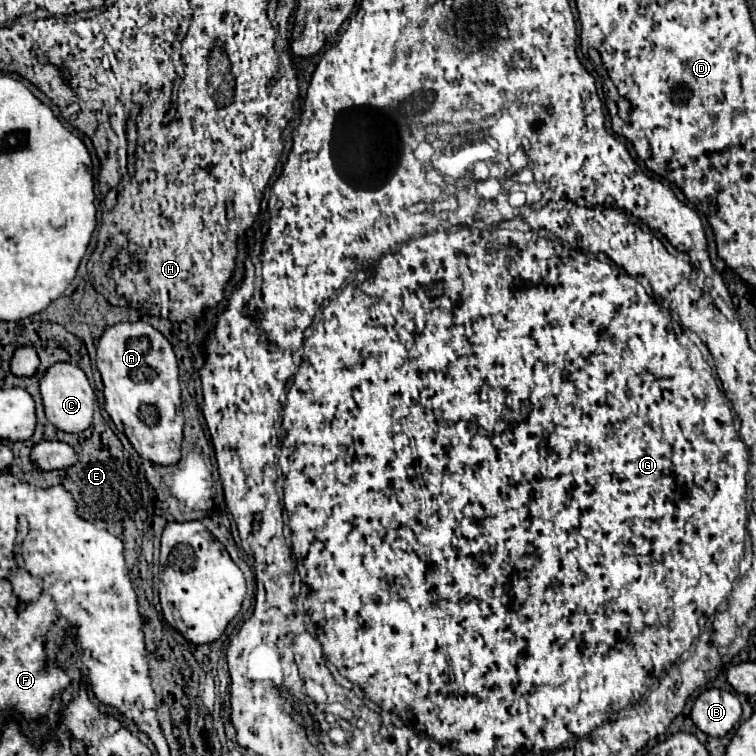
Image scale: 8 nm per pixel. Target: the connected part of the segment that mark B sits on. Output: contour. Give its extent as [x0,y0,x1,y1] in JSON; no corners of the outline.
[691,690,741,736]

